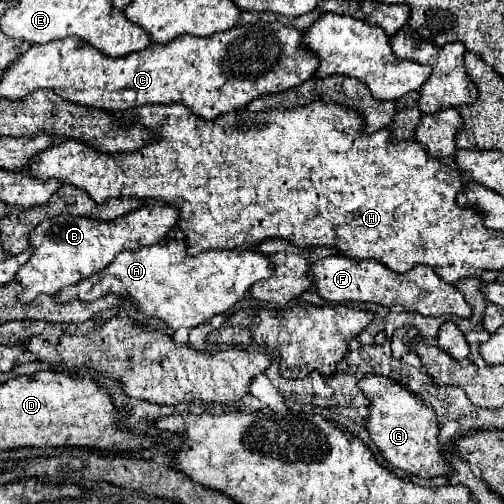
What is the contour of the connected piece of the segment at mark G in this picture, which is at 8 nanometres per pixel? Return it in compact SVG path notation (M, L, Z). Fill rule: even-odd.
M366 376L358 382L360 390L370 398L368 414L368 432L376 442L382 456L394 466L418 478L444 476L452 470L448 460L444 460L438 438L438 418L432 406L426 406L424 400L410 390L402 388L398 382L386 376Z

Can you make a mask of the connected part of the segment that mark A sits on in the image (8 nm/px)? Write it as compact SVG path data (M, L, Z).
M166 238L140 250L126 250L114 258L102 272L92 278L78 282L56 294L58 302L72 298L92 302L106 294L120 294L144 310L148 316L158 316L174 330L194 328L208 322L212 316L230 310L238 304L244 294L258 282L272 276L274 264L262 252L252 248L244 250L222 250L222 252L200 252L188 256L184 238Z

